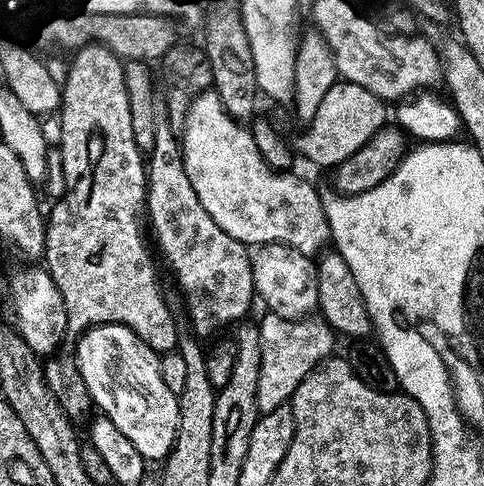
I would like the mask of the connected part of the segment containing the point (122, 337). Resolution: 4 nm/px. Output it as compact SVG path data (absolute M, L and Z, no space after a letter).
M100 324L98 328L90 328L76 343L77 373L87 386L88 399L95 405L96 411L115 422L115 426L119 426L119 431L131 441L135 450L139 450L139 454L143 454L147 462L167 461L177 444L181 401L178 396L171 394L170 388L163 382L158 353L141 341L132 327L124 328L122 324Z

